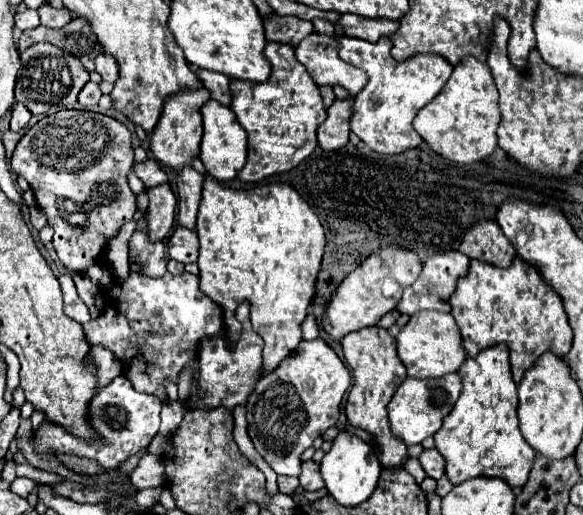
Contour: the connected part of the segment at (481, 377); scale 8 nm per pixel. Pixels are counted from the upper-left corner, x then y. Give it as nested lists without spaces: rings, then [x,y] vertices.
[[[496,344],[476,356],[468,356],[458,374],[464,384],[462,394],[454,410],[446,416],[442,428],[434,434],[436,448],[446,460],[446,476],[452,484],[460,484],[476,476],[492,476],[506,480],[510,486],[524,486],[536,452],[524,442],[518,428],[518,396],[508,346]]]

